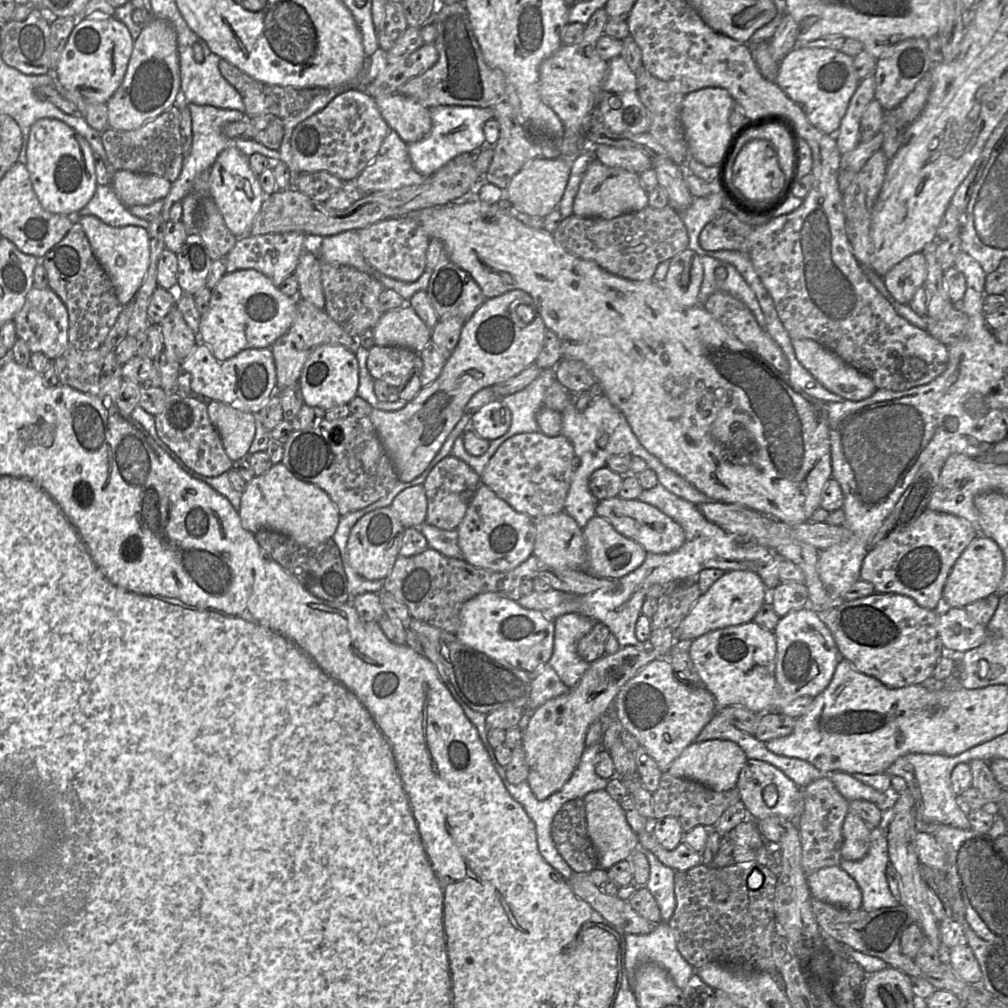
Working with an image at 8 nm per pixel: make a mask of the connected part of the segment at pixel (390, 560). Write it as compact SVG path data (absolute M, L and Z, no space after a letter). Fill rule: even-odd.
M390 506L363 515L352 527L347 540L346 551L351 568L364 579L384 580L399 557L401 535L405 529Z

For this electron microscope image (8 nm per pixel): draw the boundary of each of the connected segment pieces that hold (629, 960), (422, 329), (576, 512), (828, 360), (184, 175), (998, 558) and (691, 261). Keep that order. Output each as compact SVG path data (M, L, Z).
M661 921L648 934L624 935L624 945L624 968L632 989L636 970L646 963L664 967L681 990L696 973L696 969L678 951L675 935L666 922Z
M408 303L383 313L373 328L374 345L404 347L418 354L430 337L431 330Z
M607 441L604 448L598 446L596 452L590 452L590 458L588 459L588 464L585 461L582 465L578 465L578 460L576 468L572 473L571 483L567 496L564 503L564 510L570 517L574 519L579 528L583 530L587 522L595 515L595 509L598 504L598 499L594 497L588 487L588 480L590 475L597 469L605 467L607 459L614 456L615 453L611 453L609 449L609 443Z
M794 339L796 359L828 391L843 399L860 401L877 391L873 380L811 339Z
M187 103L187 106L191 115L192 144L190 153L183 160L178 178L171 183L170 191L163 199L164 205L161 210L161 216L165 223L170 220L169 211L171 206L175 202L181 201L183 197L190 193L195 179L202 171L209 170L219 153L233 144L233 139L224 135L222 131L223 126L229 122L246 120L245 113L238 110L222 109L209 105L196 105L193 103Z
M978 535L953 565L943 588L942 606L964 608L967 605L996 594L1004 575L1004 556L998 544Z
M687 248L670 260L662 285L678 305L692 307L697 305L702 280L701 256Z

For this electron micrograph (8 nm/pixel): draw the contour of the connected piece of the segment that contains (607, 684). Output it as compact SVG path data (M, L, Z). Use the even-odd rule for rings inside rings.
M650 645L639 650L623 647L614 654L604 655L590 663L578 683L558 697L539 706L529 715L521 744L529 769L526 782L538 800L559 791L570 779L586 747L586 734L591 724L605 716L620 689L643 667L657 659Z

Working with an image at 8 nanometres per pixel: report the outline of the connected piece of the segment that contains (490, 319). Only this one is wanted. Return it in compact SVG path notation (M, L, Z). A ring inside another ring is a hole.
M515 289L486 299L465 321L459 341L436 380L399 410L372 409L369 419L399 482L410 482L425 471L477 391L504 382L536 363L547 330L527 292Z

